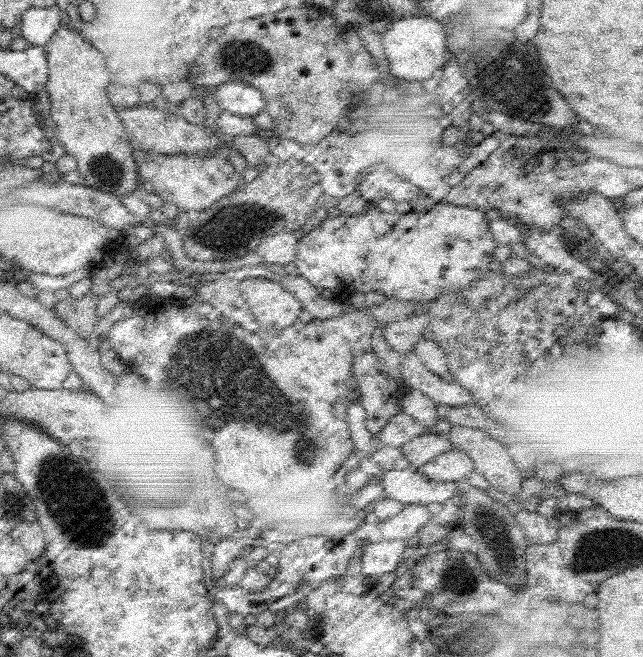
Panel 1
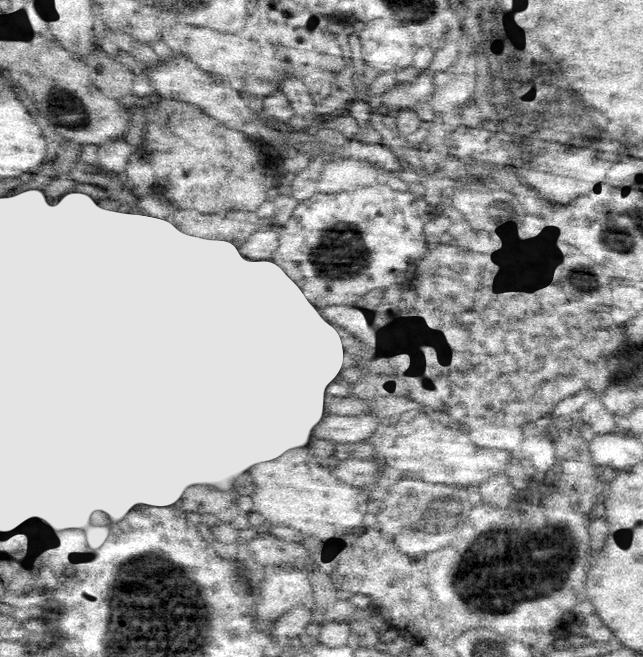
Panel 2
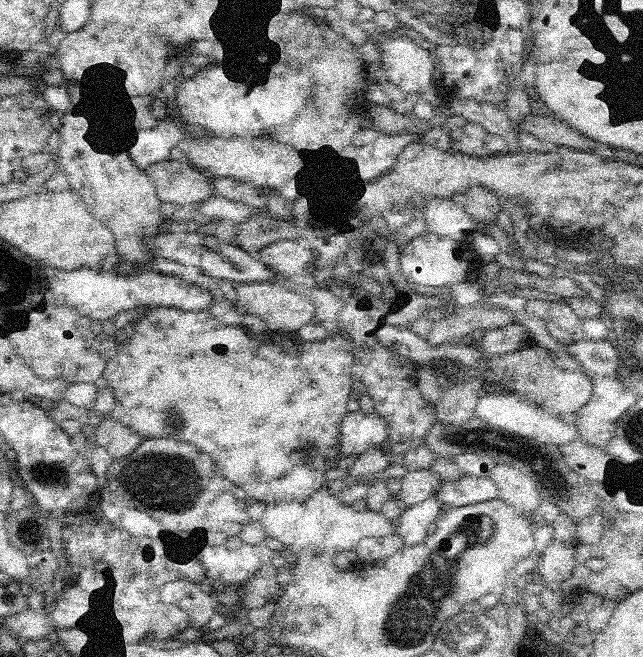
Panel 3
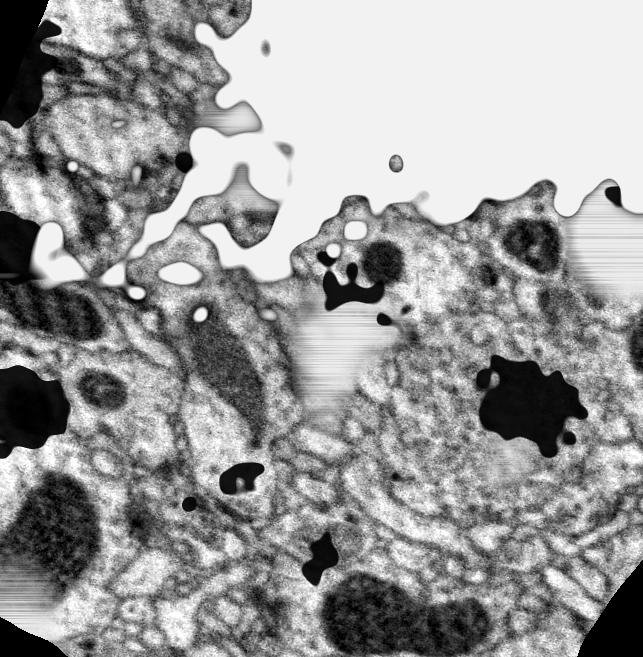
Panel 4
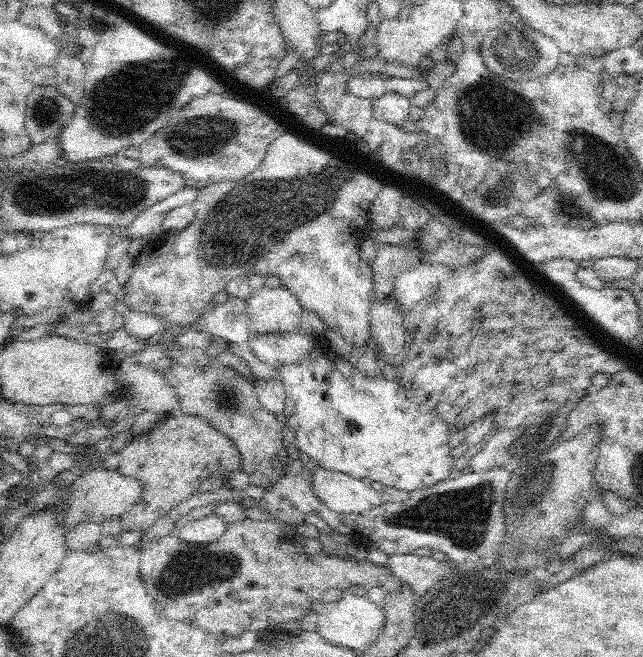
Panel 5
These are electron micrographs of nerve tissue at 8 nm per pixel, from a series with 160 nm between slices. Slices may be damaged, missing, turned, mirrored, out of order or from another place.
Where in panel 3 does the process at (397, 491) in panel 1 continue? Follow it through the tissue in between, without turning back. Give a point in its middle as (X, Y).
(470, 490)

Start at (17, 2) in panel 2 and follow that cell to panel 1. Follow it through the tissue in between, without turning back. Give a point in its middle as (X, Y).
(37, 26)

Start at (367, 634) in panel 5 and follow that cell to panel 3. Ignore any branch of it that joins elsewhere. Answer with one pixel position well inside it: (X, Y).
(410, 67)

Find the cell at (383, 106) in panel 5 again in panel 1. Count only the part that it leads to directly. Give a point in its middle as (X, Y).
(376, 560)

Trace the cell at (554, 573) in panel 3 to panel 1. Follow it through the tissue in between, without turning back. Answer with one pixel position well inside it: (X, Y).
(544, 530)

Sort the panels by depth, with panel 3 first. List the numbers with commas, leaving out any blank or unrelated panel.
3, 1, 5, 4, 2

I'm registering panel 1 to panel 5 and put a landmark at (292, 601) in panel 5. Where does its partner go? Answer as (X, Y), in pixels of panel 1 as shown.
(354, 47)

